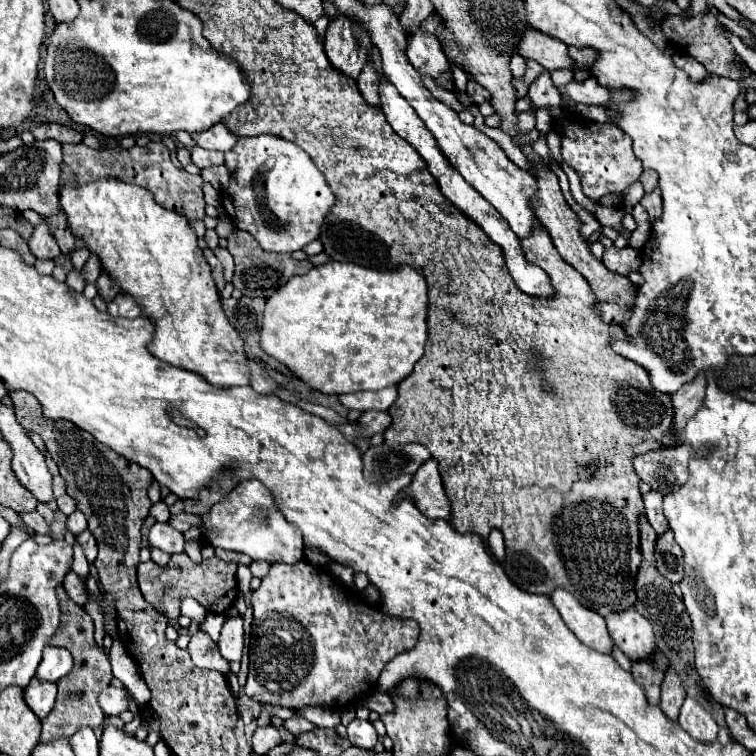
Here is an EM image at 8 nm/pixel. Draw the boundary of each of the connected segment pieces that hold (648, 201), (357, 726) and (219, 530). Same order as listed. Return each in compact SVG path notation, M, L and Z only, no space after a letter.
M658 189L652 191L652 193L648 193L648 195L644 195L644 199L640 203L646 209L650 223L654 223L662 215L662 197L660 197Z
M354 719L348 727L348 737L352 741L352 745L360 747L360 749L372 749L378 741L378 733L376 729L372 727L370 721L360 721L360 719Z
M240 481L224 501L212 505L212 509L200 515L200 535L212 545L228 551L240 551L250 555L254 561L268 563L298 563L304 559L302 533L284 519L276 507L272 493L260 485L260 481Z

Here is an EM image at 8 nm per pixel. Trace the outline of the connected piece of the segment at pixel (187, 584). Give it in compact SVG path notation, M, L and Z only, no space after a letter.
M172 555L170 565L160 567L154 561L138 565L138 585L144 599L168 619L180 617L180 603L186 597L196 599L208 613L226 613L236 597L238 597L238 583L236 583L236 563L224 563L218 557L204 559L202 563L194 563L188 555Z

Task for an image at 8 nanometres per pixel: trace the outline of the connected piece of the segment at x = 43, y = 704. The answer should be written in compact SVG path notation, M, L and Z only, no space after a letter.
M32 677L30 685L24 689L24 701L40 719L44 719L56 701L56 683Z

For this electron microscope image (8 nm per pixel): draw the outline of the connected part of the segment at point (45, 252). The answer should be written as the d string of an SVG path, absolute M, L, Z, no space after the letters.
M44 221L34 229L28 247L36 259L56 259L60 255L60 249L56 241L52 241L52 235L48 233L48 225Z

